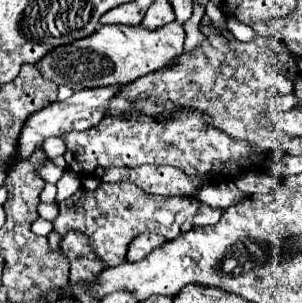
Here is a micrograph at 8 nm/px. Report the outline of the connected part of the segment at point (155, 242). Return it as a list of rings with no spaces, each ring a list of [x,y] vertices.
[[[138,234],[128,246],[126,260],[128,262],[140,262],[142,258],[146,258],[146,254],[160,248],[164,242],[166,242],[166,238],[162,238],[160,234]]]

